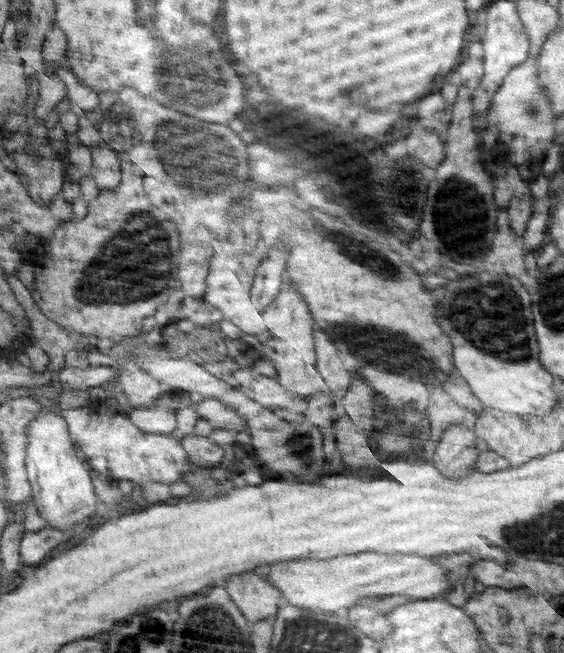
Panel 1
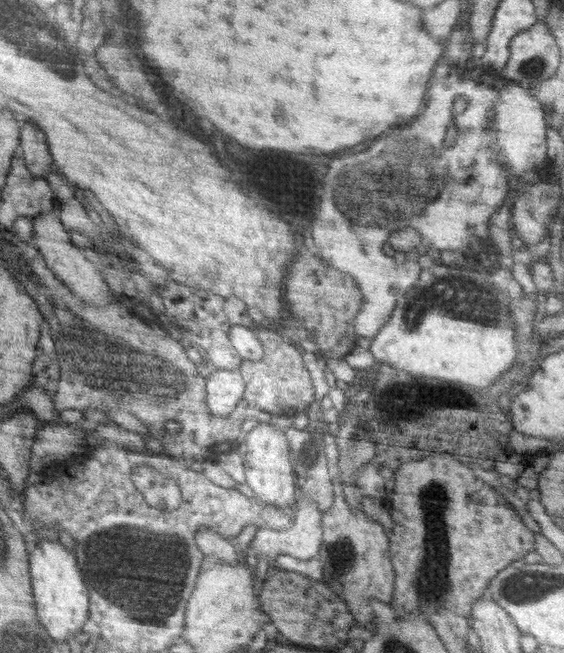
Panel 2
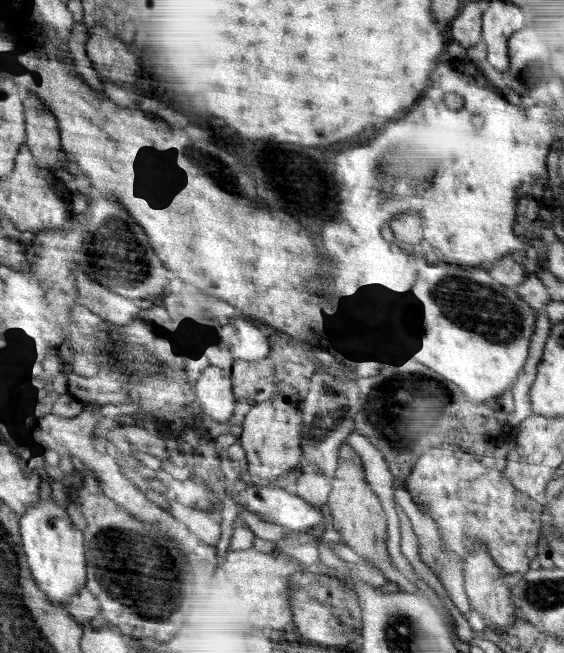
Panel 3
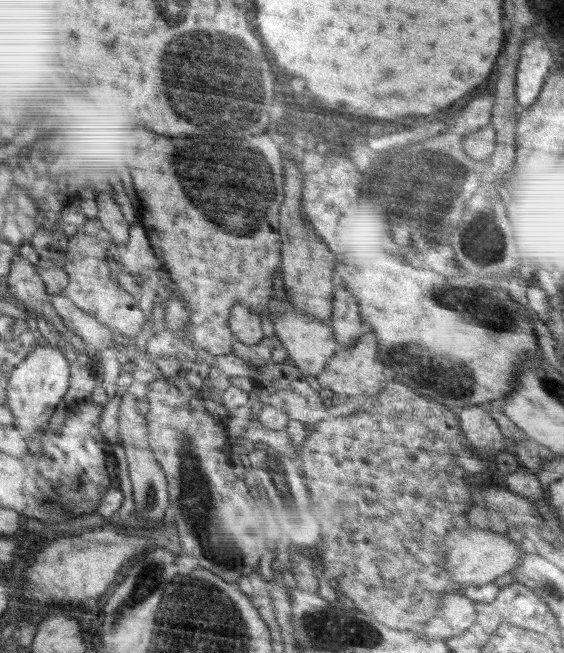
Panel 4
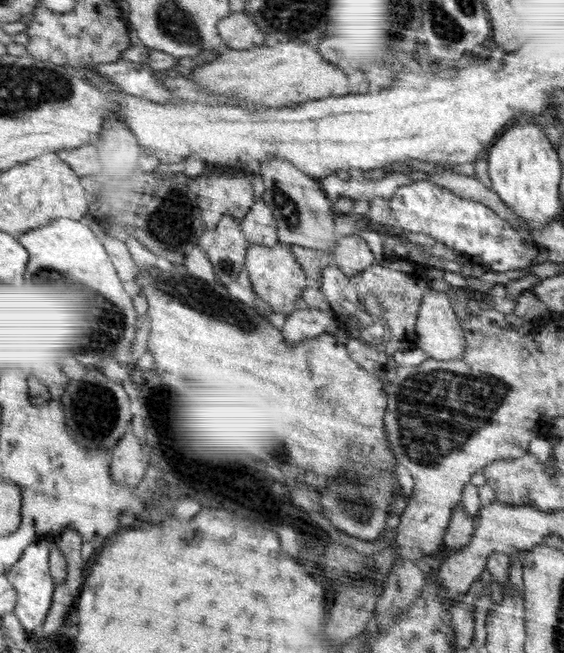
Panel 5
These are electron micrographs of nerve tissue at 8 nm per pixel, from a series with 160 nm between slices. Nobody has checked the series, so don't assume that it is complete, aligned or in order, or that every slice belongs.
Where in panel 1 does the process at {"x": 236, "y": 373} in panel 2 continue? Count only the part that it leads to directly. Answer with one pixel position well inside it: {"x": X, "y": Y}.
{"x": 218, "y": 414}

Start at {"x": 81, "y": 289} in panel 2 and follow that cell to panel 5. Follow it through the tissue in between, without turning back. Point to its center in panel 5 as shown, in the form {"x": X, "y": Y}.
{"x": 438, "y": 333}

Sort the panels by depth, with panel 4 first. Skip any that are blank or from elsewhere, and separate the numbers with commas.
4, 1, 5, 3, 2

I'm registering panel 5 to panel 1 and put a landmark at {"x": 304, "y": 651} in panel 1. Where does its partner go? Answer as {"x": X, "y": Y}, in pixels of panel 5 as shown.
{"x": 296, "y": 13}

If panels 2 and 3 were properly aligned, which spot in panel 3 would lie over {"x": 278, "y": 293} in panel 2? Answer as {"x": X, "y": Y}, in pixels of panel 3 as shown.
{"x": 273, "y": 290}

